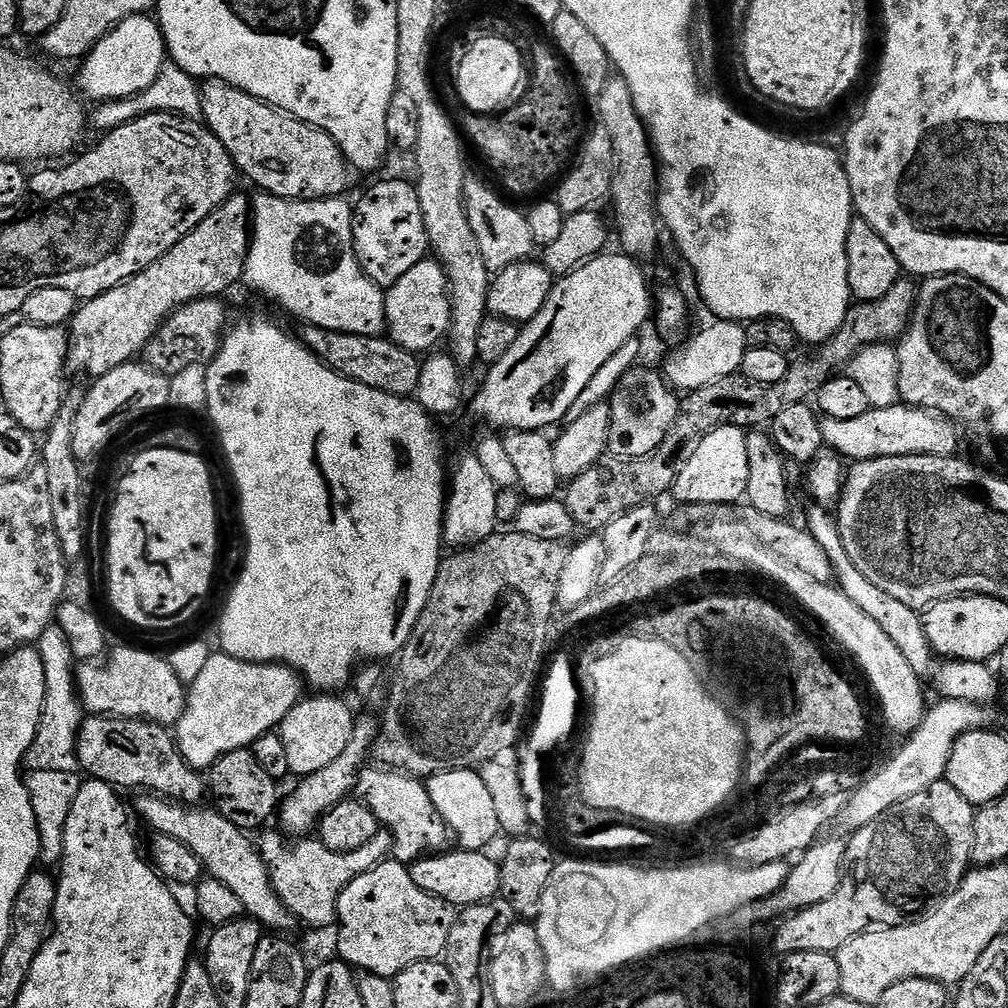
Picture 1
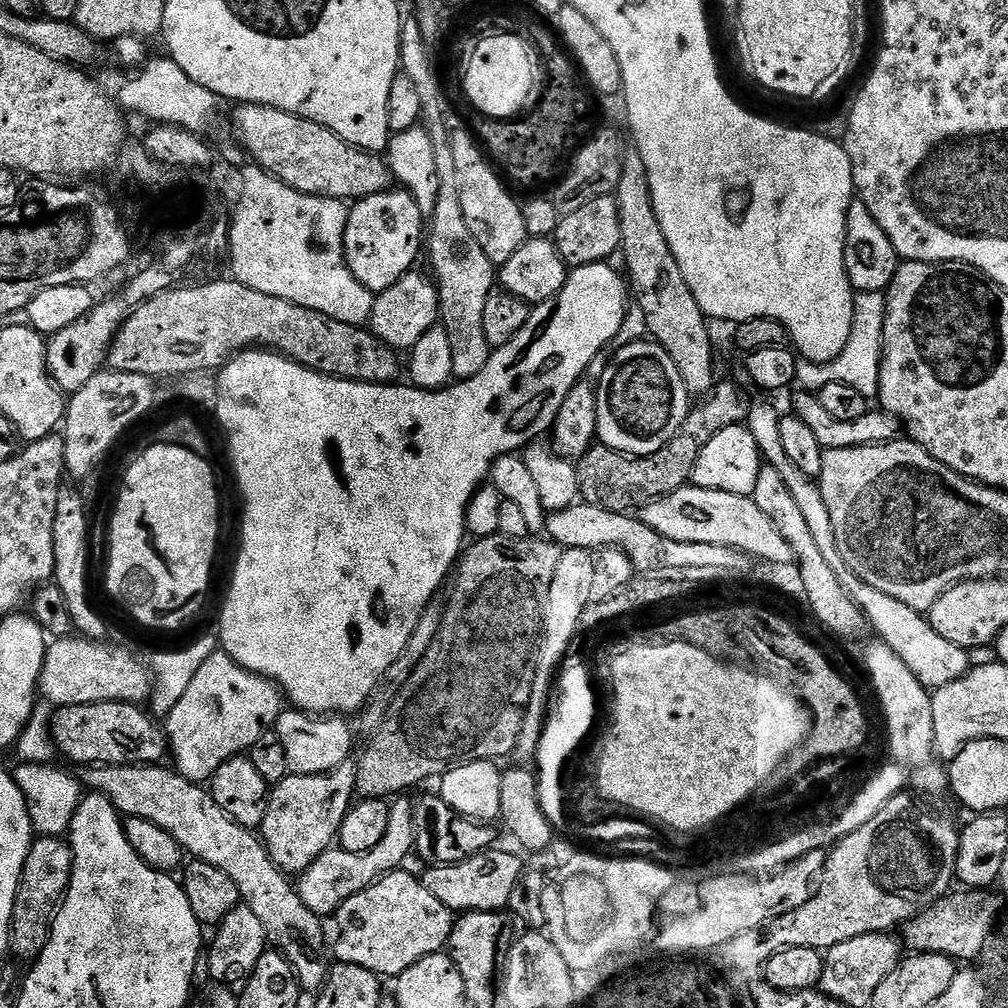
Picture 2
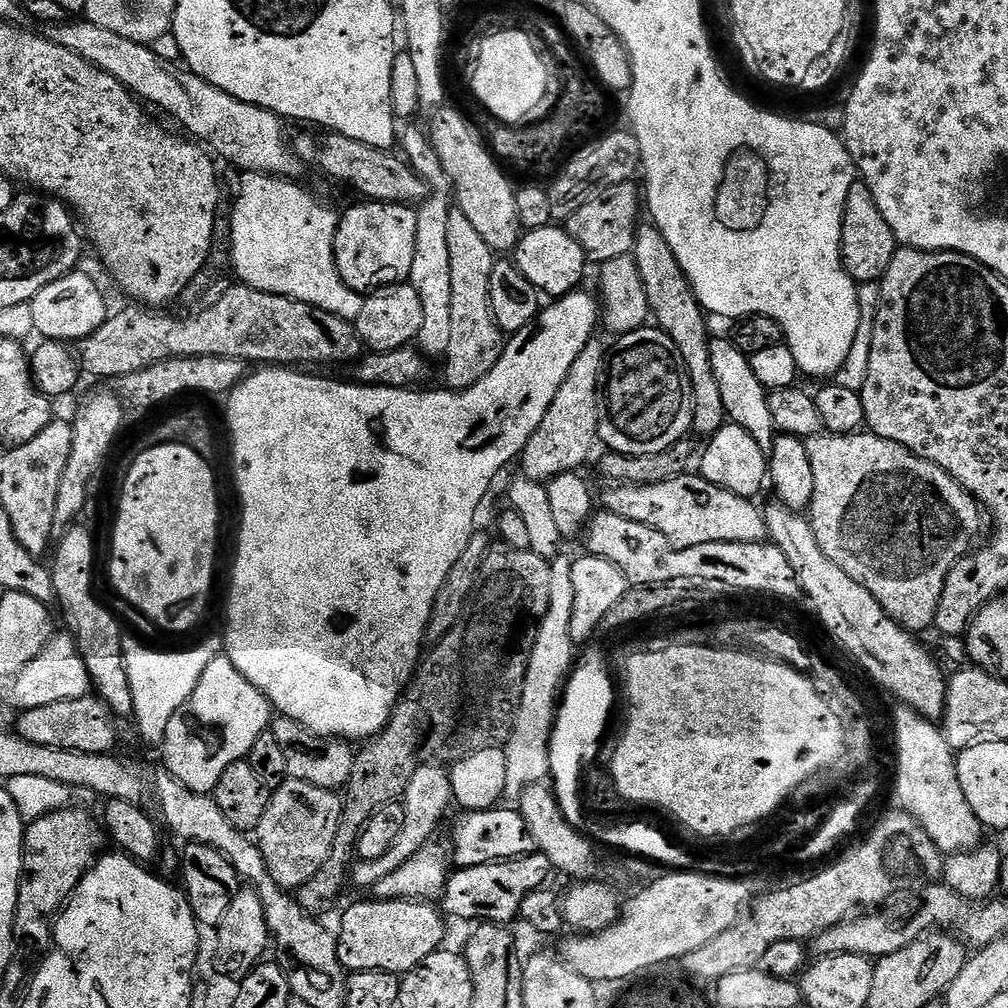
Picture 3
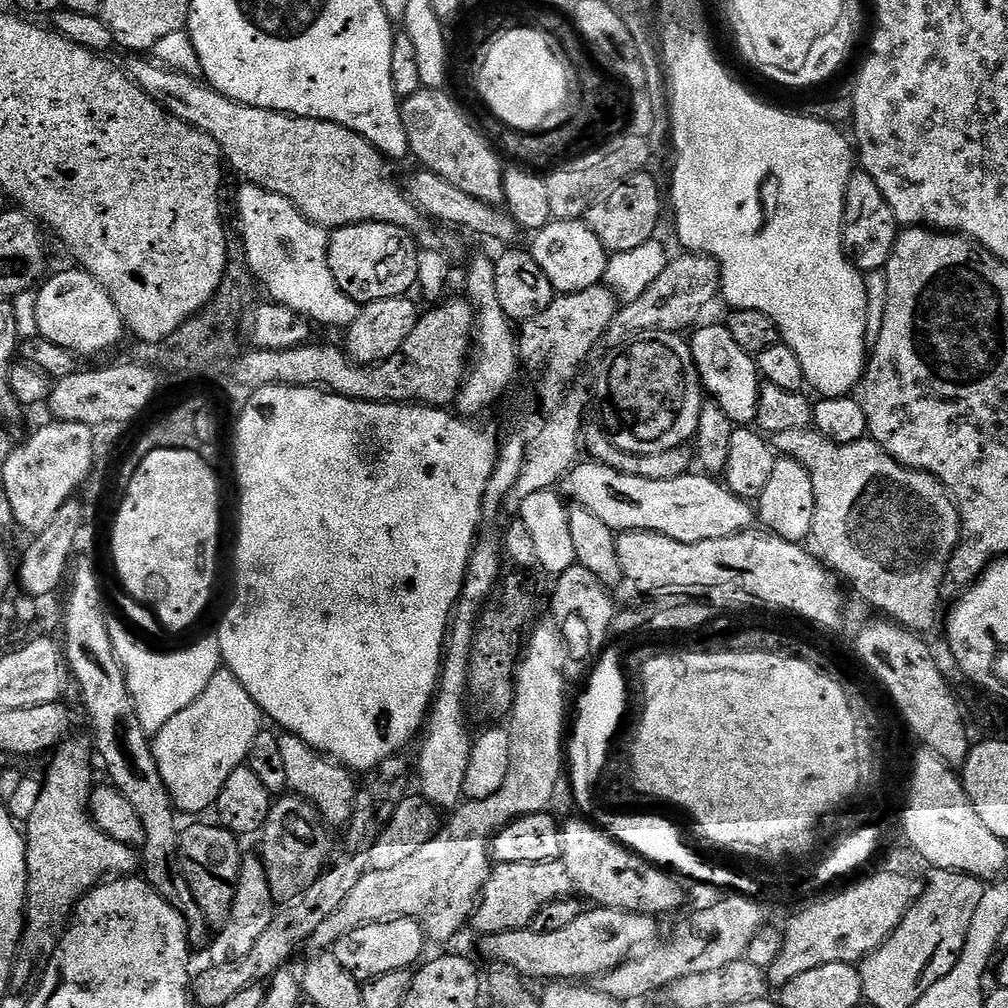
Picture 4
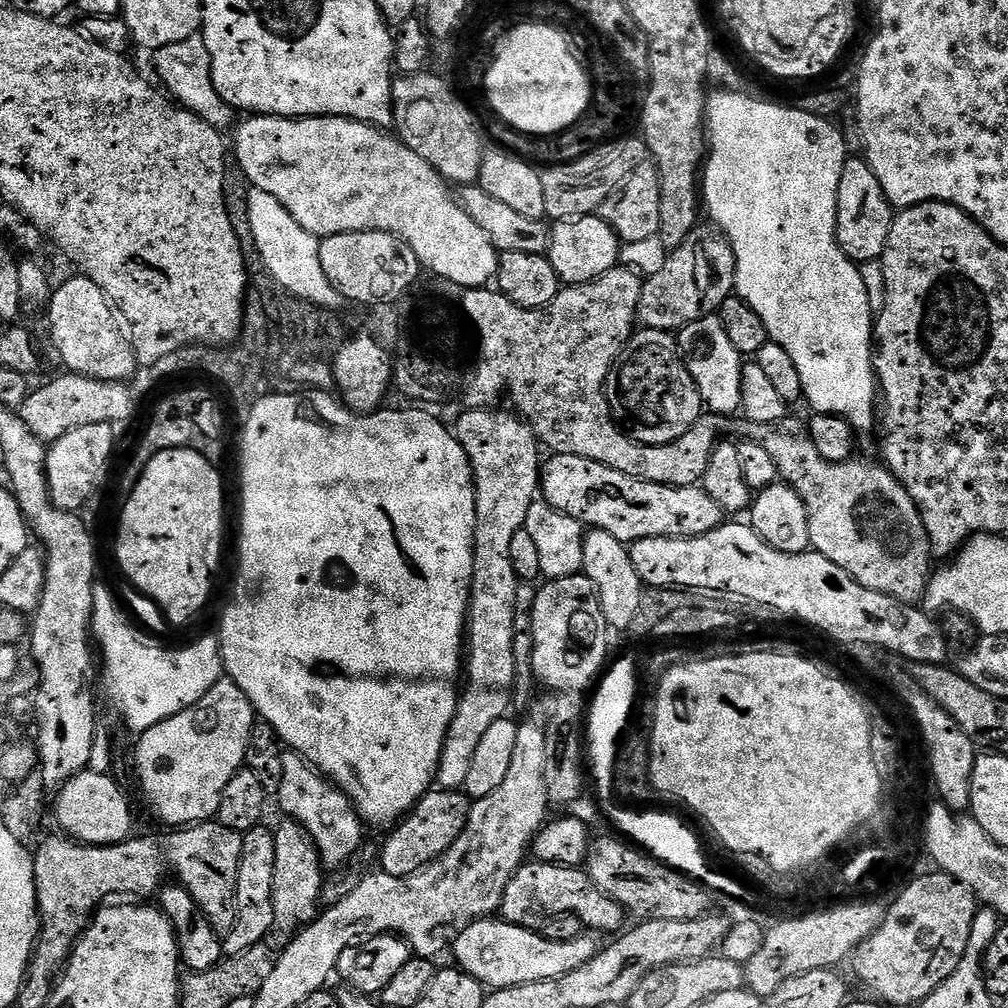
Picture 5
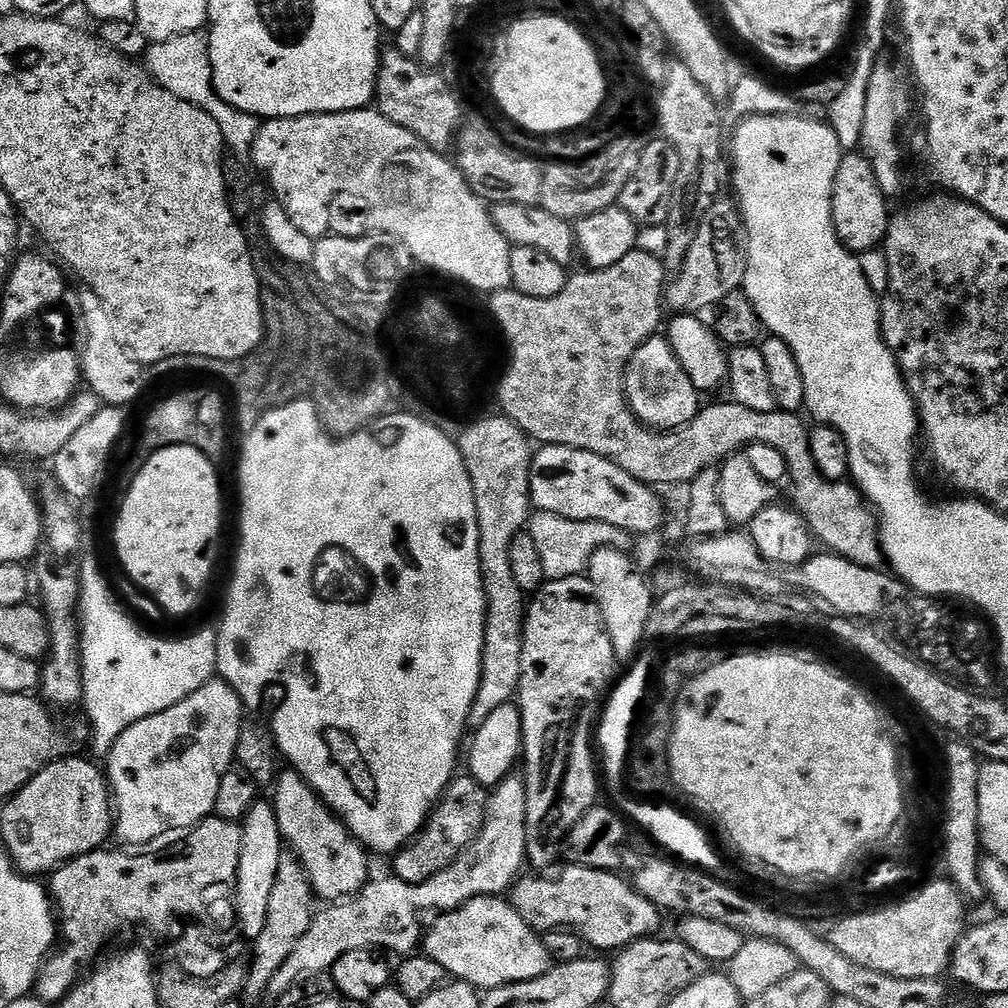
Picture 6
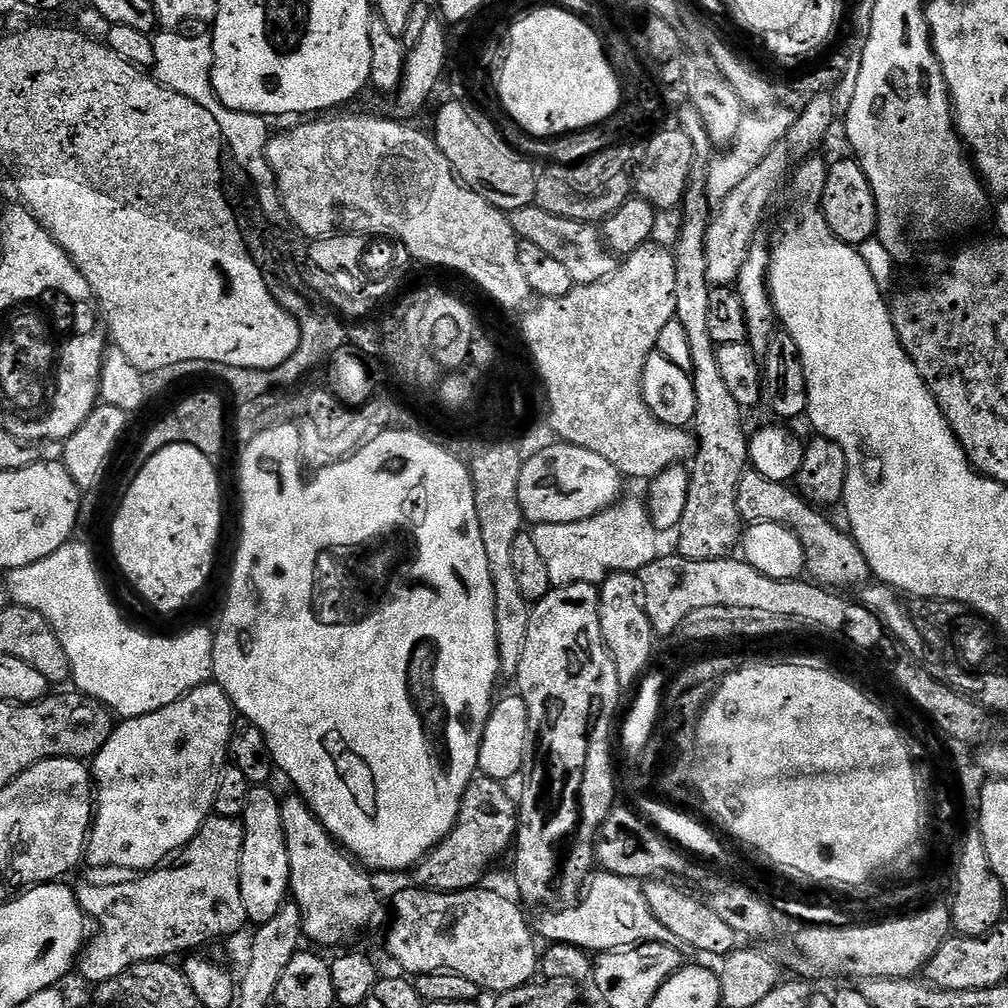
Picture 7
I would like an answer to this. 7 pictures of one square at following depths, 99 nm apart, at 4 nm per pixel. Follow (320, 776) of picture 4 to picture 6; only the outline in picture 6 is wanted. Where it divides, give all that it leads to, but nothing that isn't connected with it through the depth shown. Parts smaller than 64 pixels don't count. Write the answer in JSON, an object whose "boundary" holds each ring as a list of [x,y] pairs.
{"boundary":[[[294,770],[281,771],[274,781],[276,793],[270,796],[274,814],[278,818],[278,830],[287,847],[304,863],[306,874],[312,883],[313,893],[324,902],[347,900],[363,890],[370,879],[369,853],[360,841],[354,839],[339,816]]]}

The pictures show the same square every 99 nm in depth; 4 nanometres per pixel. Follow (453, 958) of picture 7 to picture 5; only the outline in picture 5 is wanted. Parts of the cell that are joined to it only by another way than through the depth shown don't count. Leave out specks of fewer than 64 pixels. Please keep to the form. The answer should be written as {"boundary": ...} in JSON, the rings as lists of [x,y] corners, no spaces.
{"boundary":[[[481,918],[474,921],[452,945],[451,955],[456,955],[455,963],[468,972],[481,984],[489,989],[509,988],[510,986],[522,986],[526,982],[542,982],[546,978],[558,978],[570,970],[576,970],[590,958],[594,958],[598,951],[597,937],[592,934],[583,934],[569,941],[551,941],[541,935],[539,931],[530,928],[519,928],[508,924],[503,918]]]}

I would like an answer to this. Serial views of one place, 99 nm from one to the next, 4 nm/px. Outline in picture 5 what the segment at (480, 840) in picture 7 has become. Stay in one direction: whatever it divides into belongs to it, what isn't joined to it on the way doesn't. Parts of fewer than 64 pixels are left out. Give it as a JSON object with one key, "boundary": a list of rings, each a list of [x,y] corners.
{"boundary":[[[429,790],[391,829],[380,848],[379,867],[391,876],[409,876],[436,860],[460,837],[468,821],[470,800],[460,790]]]}

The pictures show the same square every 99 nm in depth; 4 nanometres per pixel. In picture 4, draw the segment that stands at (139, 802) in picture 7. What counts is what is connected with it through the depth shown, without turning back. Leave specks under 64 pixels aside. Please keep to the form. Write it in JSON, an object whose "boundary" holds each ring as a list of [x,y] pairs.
{"boundary":[[[221,670],[210,678],[210,686],[186,706],[186,710],[178,710],[162,730],[154,734],[152,740],[152,753],[158,766],[158,774],[162,774],[162,782],[166,790],[172,795],[172,803],[181,813],[204,812],[213,807],[222,794],[222,786],[226,786],[226,778],[234,774],[236,768],[241,767],[247,761],[250,754],[250,746],[254,746],[254,738],[262,731],[262,713],[260,707],[246,694],[242,682],[234,678],[234,674],[227,670]]]}

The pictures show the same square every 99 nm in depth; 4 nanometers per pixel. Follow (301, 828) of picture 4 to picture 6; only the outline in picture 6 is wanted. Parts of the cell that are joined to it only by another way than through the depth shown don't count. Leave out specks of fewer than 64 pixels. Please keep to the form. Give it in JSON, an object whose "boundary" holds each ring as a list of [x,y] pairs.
{"boundary":[[[285,850],[282,858],[278,858],[278,878],[274,878],[274,890],[270,894],[270,910],[266,914],[266,927],[262,934],[251,945],[252,964],[247,965],[248,977],[243,995],[252,1000],[260,1000],[266,996],[270,982],[274,982],[274,974],[286,966],[286,958],[294,954],[294,946],[302,942],[302,934],[310,930],[310,922],[314,915],[314,893],[312,883],[304,869],[304,863],[291,850]]]}

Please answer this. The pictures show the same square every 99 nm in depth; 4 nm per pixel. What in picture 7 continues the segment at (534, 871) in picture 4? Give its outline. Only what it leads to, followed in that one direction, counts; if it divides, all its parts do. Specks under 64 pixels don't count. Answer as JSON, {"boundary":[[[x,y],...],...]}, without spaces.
{"boundary":[[[603,870],[597,871],[587,881],[579,899],[569,904],[572,904],[569,908],[553,907],[551,910],[541,911],[544,913],[534,920],[534,932],[541,941],[578,946],[589,954],[635,948],[638,944],[650,942],[681,947],[679,938],[670,934],[670,930],[666,930],[666,926],[662,926],[662,922],[654,918],[654,910],[650,910],[644,897],[644,889],[637,881],[627,880]]]}

